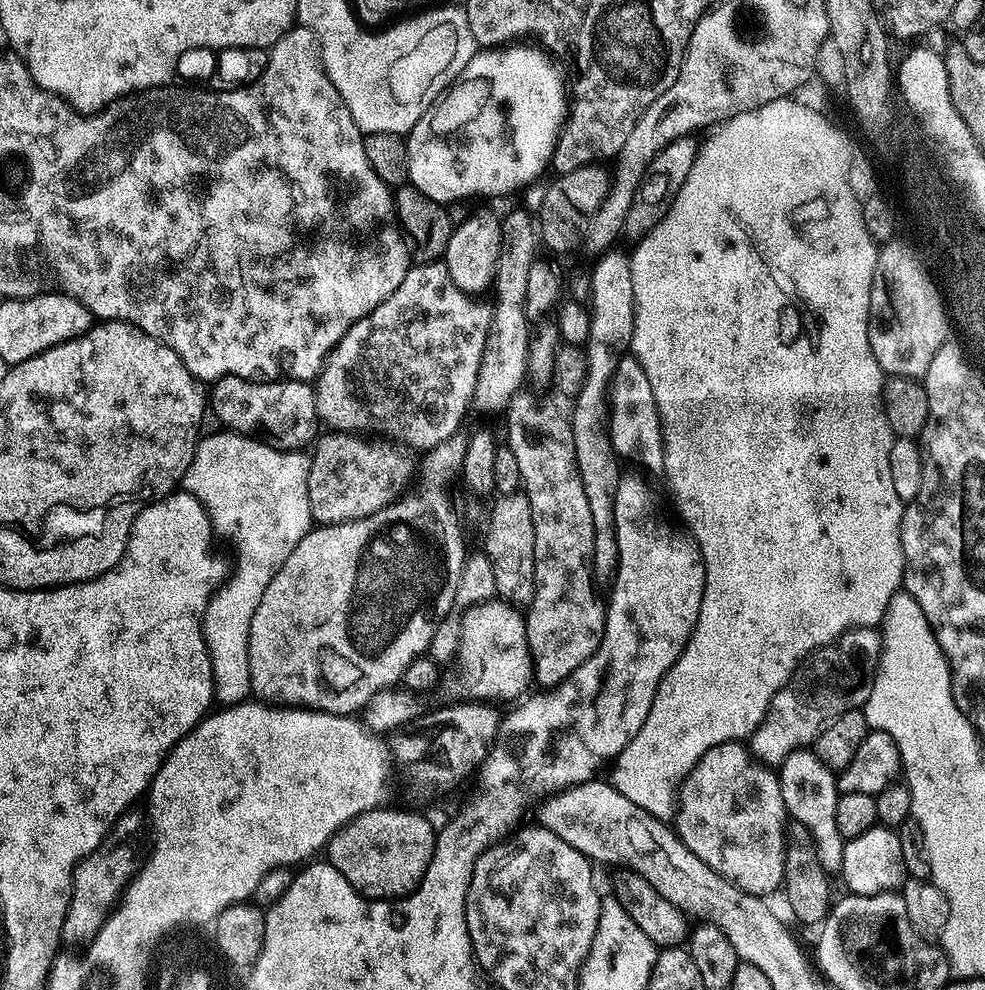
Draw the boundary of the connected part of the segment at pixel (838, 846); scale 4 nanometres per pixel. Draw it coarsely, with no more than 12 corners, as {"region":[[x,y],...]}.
{"region":[[815,751],[778,766],[782,802],[806,826],[829,874],[840,872],[846,841],[834,810],[833,769]]}

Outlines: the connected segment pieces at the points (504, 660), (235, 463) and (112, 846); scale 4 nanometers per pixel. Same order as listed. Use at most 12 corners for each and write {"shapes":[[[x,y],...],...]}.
{"shapes":[[[480,602],[458,664],[476,702],[515,701],[534,677],[521,615]],[[205,435],[182,488],[240,562],[204,637],[215,699],[253,695],[266,586],[313,529],[310,459]],[[125,812],[72,871],[65,941],[95,936],[137,875],[140,820]]]}

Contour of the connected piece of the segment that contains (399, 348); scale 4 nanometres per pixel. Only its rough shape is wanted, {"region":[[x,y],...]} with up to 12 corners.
{"region":[[442,262],[314,381],[338,432],[430,450],[473,407],[493,305]]}

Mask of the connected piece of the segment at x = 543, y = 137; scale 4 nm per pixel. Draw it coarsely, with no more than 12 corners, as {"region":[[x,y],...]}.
{"region":[[539,47],[480,50],[406,136],[447,206],[549,167],[566,84]]}

